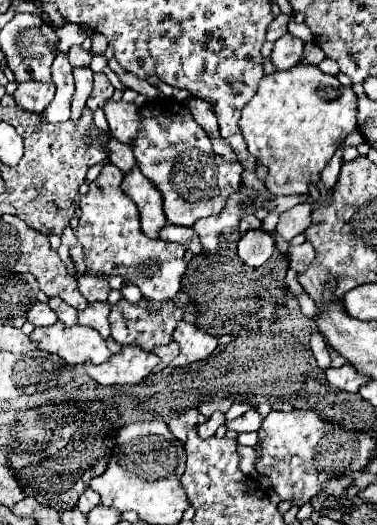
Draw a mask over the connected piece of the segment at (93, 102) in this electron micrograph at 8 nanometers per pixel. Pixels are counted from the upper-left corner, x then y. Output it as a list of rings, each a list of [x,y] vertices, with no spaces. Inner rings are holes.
[[[94,73],[94,91],[90,93],[86,105],[94,111],[98,107],[104,107],[104,103],[108,103],[114,95],[114,87],[110,85],[108,77],[104,73]]]

